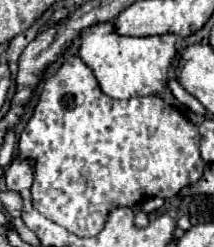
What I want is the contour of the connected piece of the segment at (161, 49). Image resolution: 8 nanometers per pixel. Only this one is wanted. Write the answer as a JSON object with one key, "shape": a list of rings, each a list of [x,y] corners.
{"shape":[[[114,22],[94,24],[80,32],[80,48],[78,56],[84,64],[94,72],[102,92],[116,100],[128,100],[134,96],[160,96],[168,104],[182,108],[172,92],[166,88],[168,70],[176,58],[176,36],[162,34],[162,36],[122,36],[116,32]]]}

